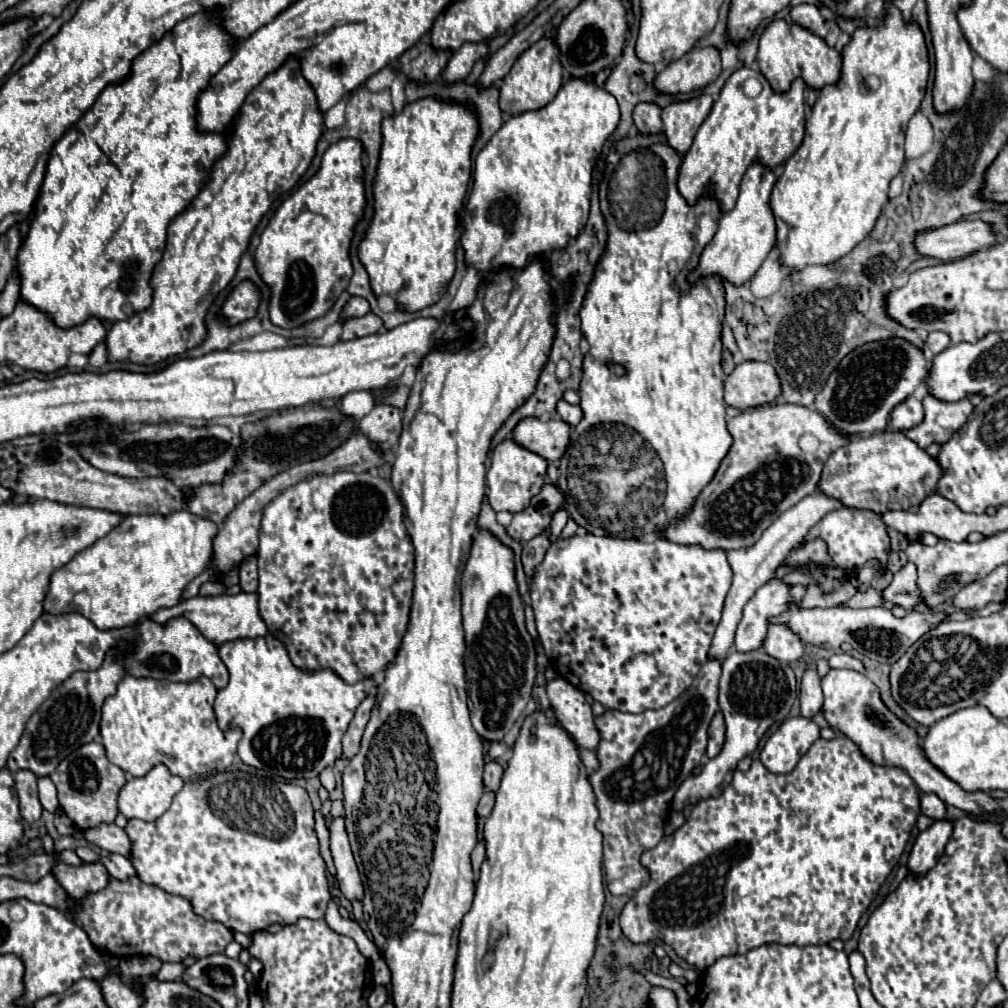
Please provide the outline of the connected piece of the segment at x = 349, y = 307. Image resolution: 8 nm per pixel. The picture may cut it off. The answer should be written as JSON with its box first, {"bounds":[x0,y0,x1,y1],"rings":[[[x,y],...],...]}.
{"bounds":[340,297,370,323],"rings":[[[350,297],[350,301],[344,305],[340,313],[340,323],[350,317],[364,317],[368,311],[370,311],[370,305],[364,297]]]}

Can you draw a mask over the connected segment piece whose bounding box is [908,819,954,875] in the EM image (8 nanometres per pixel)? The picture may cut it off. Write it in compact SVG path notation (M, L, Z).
M940 819L940 821L934 821L928 829L924 829L918 835L908 859L908 867L912 873L924 875L928 869L936 865L952 835L952 827L954 827L954 821Z

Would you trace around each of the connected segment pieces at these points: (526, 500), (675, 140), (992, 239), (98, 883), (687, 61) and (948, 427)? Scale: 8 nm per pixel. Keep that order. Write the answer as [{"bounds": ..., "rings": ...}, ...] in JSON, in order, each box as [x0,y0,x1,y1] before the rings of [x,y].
[{"bounds":[486,439,548,513],"rings":[[[514,439],[502,441],[490,455],[490,469],[486,475],[486,481],[488,481],[486,495],[488,495],[492,509],[496,513],[498,511],[518,513],[518,511],[526,509],[530,505],[530,499],[536,493],[540,493],[542,485],[546,483],[546,469],[548,469],[548,461],[544,457],[540,457],[538,453],[532,453],[530,449],[522,447]]]},{"bounds":[662,95,714,153],"rings":[[[698,95],[688,101],[672,101],[662,109],[662,133],[668,137],[668,145],[678,153],[686,153],[694,141],[694,135],[702,121],[708,117],[714,99],[710,95]]]},{"bounds":[914,221,1000,261],"rings":[[[958,221],[944,227],[920,231],[914,239],[914,247],[920,255],[934,257],[938,261],[954,261],[998,241],[1000,239],[990,231],[988,223]]]},{"bounds":[52,863,108,897],"rings":[[[58,863],[52,873],[56,873],[56,879],[72,897],[84,897],[84,893],[94,893],[108,885],[108,871],[100,863],[86,863],[82,867]]]},{"bounds":[654,47,720,93],"rings":[[[694,47],[658,73],[654,85],[662,93],[690,93],[712,83],[720,71],[720,51],[716,47]]]},{"bounds":[906,395,974,447],"rings":[[[926,395],[922,405],[926,411],[924,421],[916,429],[910,429],[906,433],[920,447],[928,447],[932,443],[946,443],[968,421],[968,415],[974,409],[968,399],[946,403],[932,395]]]}]

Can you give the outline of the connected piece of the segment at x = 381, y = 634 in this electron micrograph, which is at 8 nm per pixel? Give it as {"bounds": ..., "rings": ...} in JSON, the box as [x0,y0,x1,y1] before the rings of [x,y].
{"bounds":[258,473,414,683],"rings":[[[334,473],[334,475],[318,475],[308,481],[296,483],[288,487],[284,493],[280,493],[274,501],[270,501],[264,509],[262,517],[262,531],[260,531],[260,547],[258,547],[258,573],[260,573],[260,615],[266,621],[270,633],[284,641],[288,655],[292,663],[300,669],[318,671],[330,667],[334,673],[338,673],[346,683],[356,683],[366,677],[374,677],[378,671],[386,669],[388,661],[396,657],[396,649],[400,645],[400,637],[404,635],[404,629],[408,625],[408,613],[412,605],[412,587],[414,587],[414,549],[412,541],[404,527],[404,507],[400,503],[400,497],[392,489],[388,481],[384,481],[378,475],[372,473]]]}

